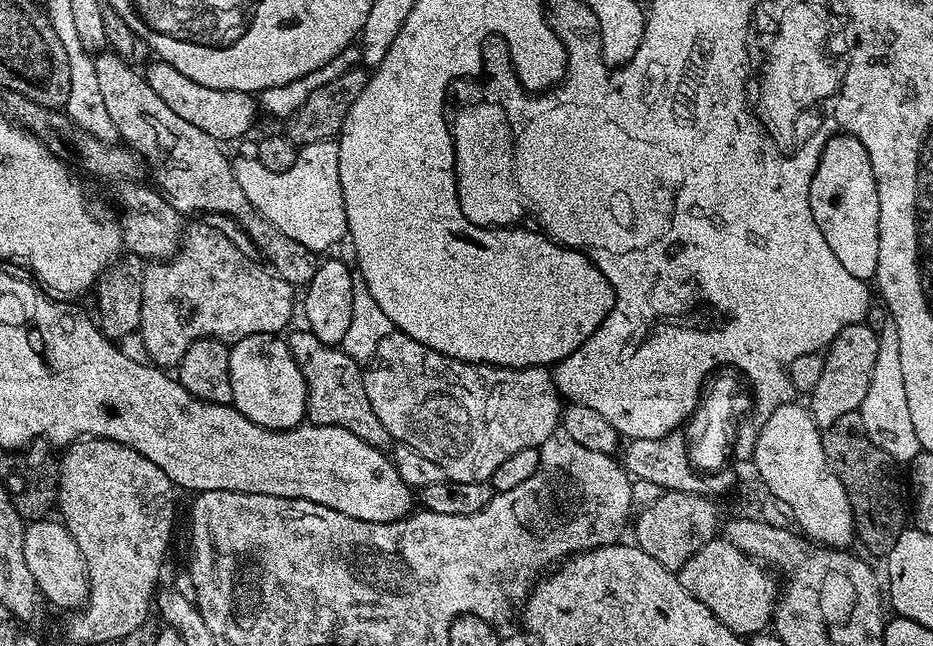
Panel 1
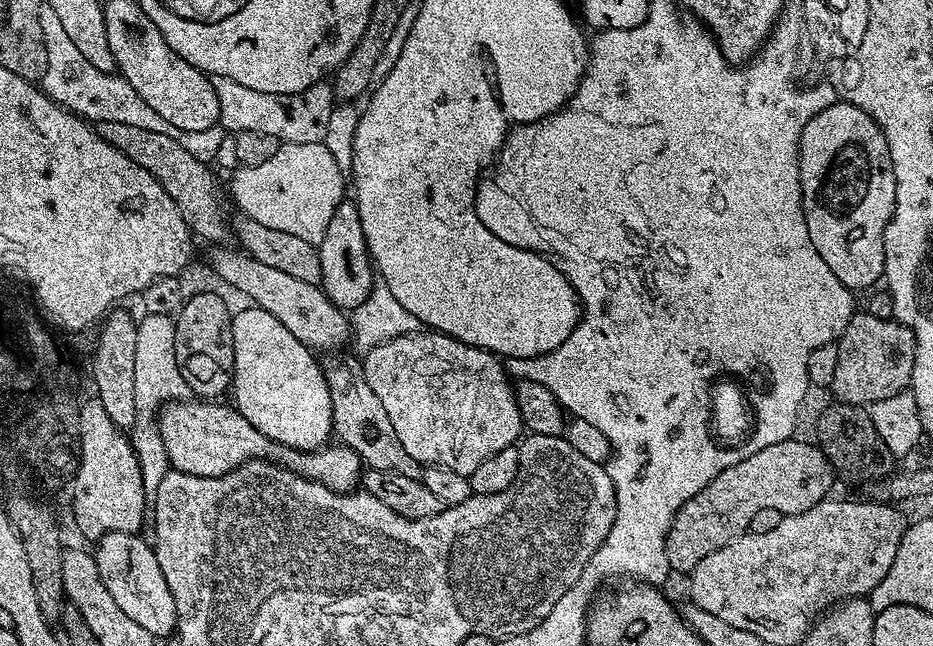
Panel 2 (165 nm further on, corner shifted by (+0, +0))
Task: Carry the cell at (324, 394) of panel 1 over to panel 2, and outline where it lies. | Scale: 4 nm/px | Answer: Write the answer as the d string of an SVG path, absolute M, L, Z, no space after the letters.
M329 351L320 360L320 369L324 371L326 386L330 386L330 410L335 439L340 439L337 441L343 447L354 450L361 465L419 480L422 466L414 458L410 458L410 454L406 454L394 425L390 423L390 417L382 407L382 402L374 395L374 390L370 390L370 382L366 382L361 357L349 352Z

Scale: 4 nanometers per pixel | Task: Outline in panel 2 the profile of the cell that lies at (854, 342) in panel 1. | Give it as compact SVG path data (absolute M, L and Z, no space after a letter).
M857 311L848 319L846 330L840 333L838 367L830 387L839 403L871 406L911 385L916 339L905 324L885 316Z

